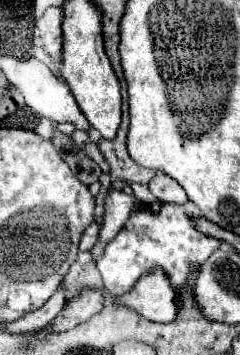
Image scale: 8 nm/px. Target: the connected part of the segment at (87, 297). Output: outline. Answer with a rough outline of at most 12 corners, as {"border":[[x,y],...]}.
{"border":[[85,288],[51,322],[69,330],[103,306],[101,292]]}

